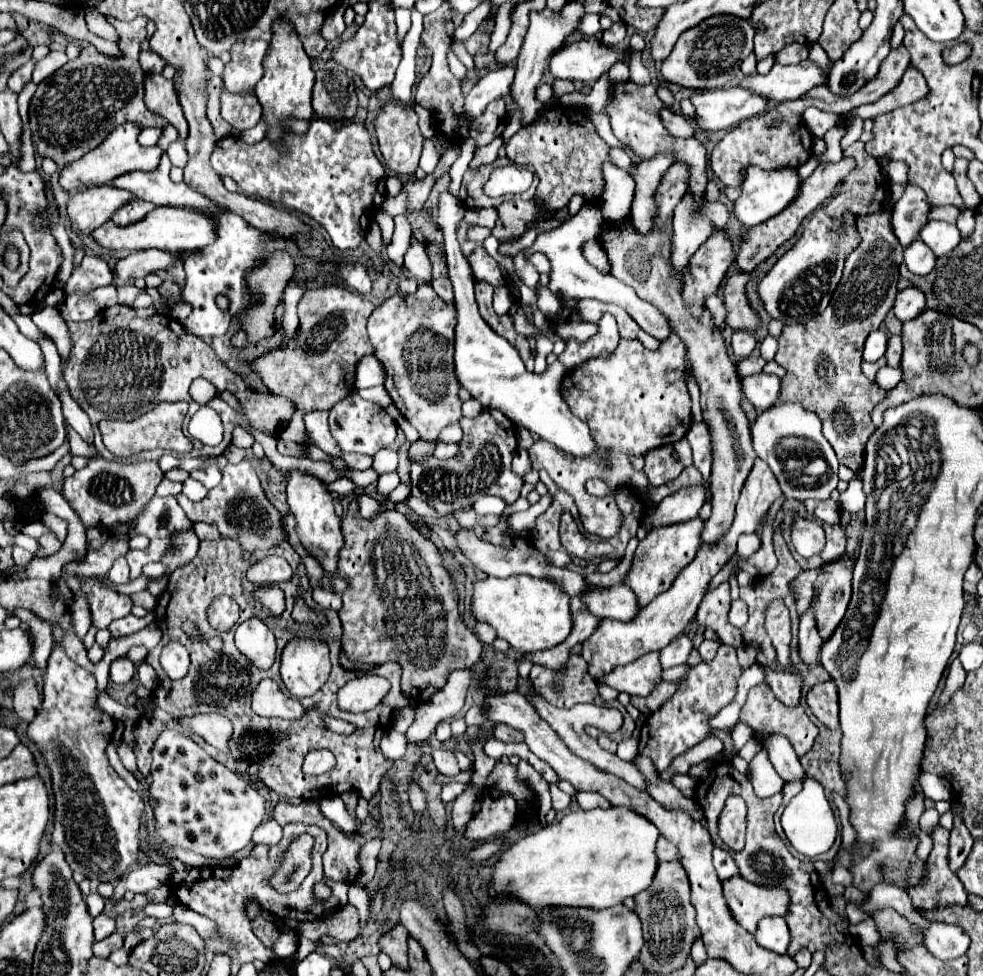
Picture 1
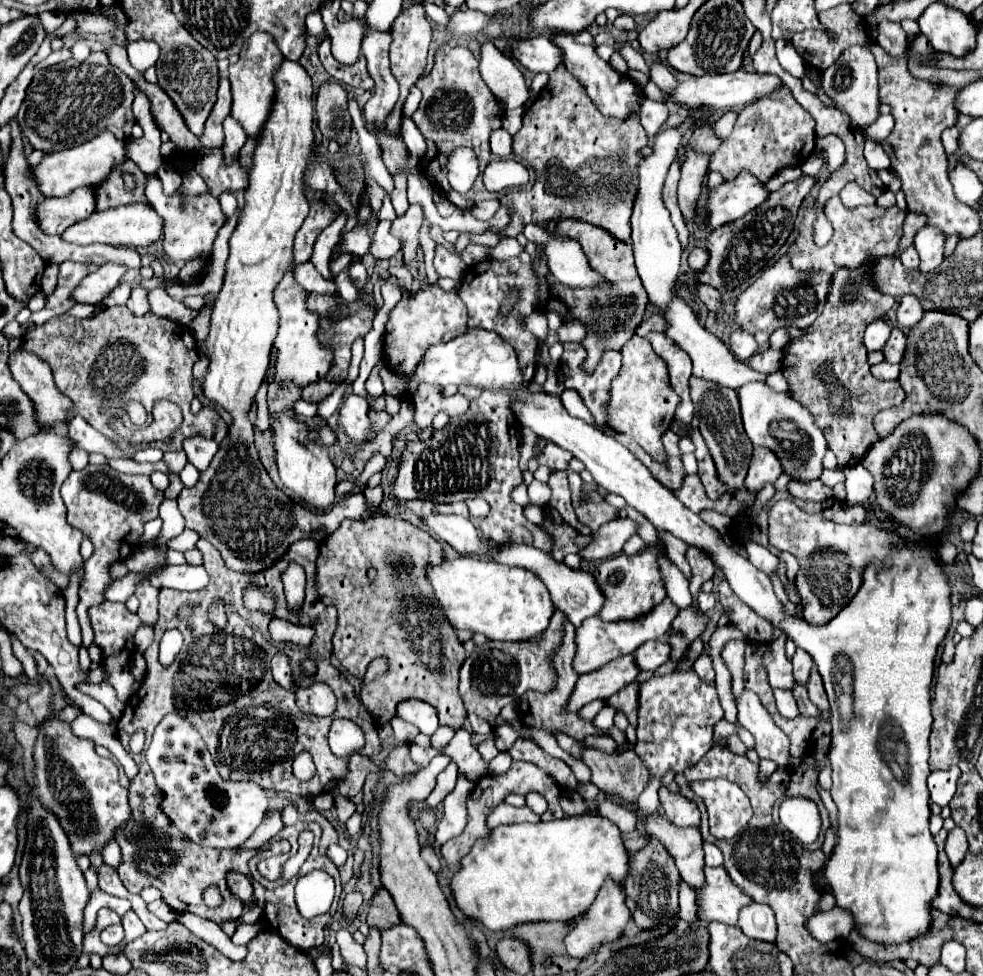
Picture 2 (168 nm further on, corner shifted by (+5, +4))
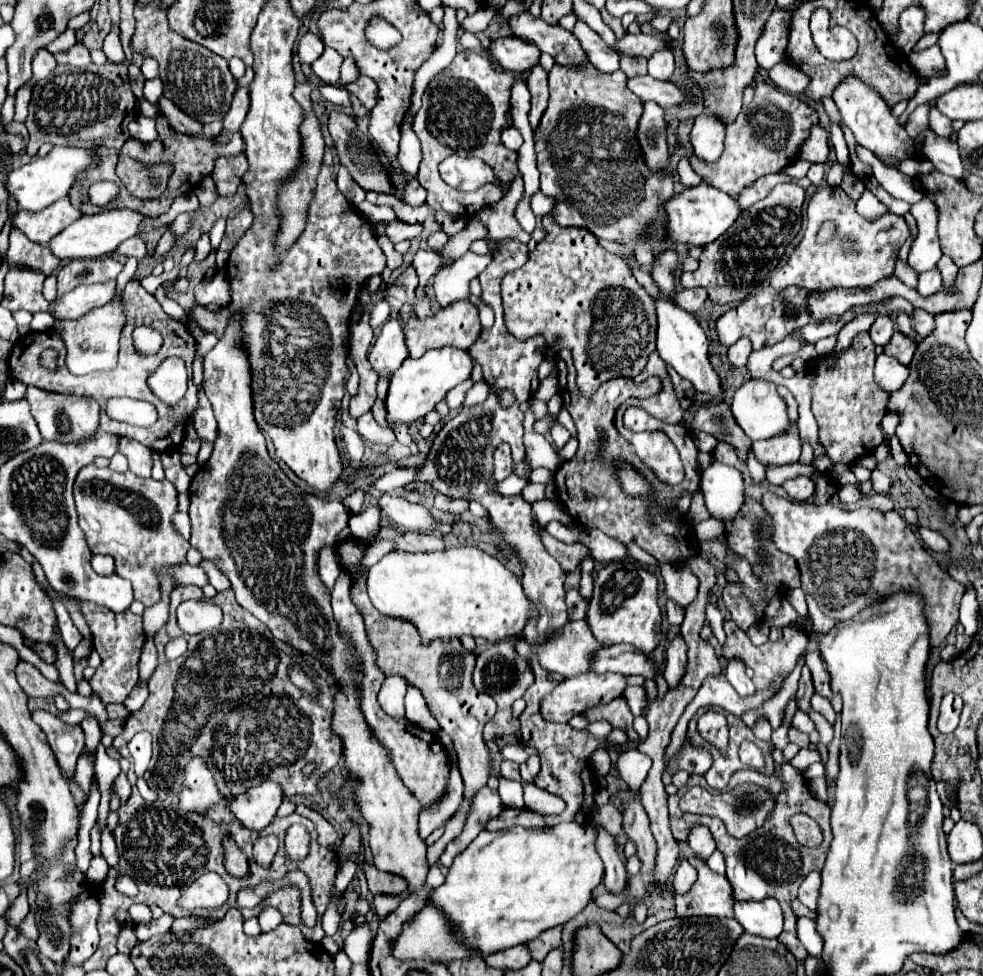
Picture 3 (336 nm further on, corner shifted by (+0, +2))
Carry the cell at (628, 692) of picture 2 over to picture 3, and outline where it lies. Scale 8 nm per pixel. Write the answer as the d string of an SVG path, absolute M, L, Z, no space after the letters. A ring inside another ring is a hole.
M623 696L607 702L607 706L597 706L597 708L591 708L585 712L585 716L595 722L595 720L601 720L601 718L607 718L615 728L623 728L627 734L629 734L629 740L631 742L637 742L639 736L637 732L633 730L633 714L627 706L627 700Z

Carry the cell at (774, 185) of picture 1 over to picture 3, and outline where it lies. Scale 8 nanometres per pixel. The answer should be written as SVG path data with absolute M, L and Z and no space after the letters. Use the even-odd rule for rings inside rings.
M705 182L673 196L665 204L665 210L667 210L667 220L669 220L667 224L669 242L701 246L701 248L709 242L715 242L743 212L739 202L735 202L735 196L723 194L723 190L715 190L715 186L707 186Z

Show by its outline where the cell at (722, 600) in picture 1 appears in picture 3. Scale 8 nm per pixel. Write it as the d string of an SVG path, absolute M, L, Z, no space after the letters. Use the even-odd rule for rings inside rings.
M677 634L671 642L669 648L665 652L665 680L669 684L669 688L677 686L681 676L685 674L685 666L687 666L687 646L683 642L683 636Z

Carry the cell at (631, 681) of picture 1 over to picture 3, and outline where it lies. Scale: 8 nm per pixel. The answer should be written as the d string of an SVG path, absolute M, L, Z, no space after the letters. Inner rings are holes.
M587 672L587 674L567 678L549 696L545 696L541 700L541 714L549 722L569 722L575 714L581 714L583 710L611 702L613 698L619 698L623 694L625 686L627 686L627 676L621 676L621 674L591 674L591 672Z

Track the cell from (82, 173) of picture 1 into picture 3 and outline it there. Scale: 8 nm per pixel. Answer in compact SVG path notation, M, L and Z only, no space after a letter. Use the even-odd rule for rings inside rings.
M53 146L53 150L45 158L31 158L31 162L13 168L7 176L7 192L15 196L19 208L23 210L43 210L45 206L57 202L59 198L67 196L71 192L71 186L75 182L75 176L83 172L89 164L91 158L95 156L95 148L91 150L81 150L81 148L63 148L63 146Z

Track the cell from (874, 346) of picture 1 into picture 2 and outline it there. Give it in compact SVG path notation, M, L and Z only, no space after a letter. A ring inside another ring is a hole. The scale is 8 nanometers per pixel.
M874 320L872 324L868 324L866 332L864 332L864 346L872 352L872 350L882 350L882 346L886 344L886 340L890 338L890 326L884 320Z

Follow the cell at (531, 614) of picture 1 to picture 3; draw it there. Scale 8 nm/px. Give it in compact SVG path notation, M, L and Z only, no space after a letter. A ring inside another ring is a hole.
M455 546L441 552L429 552L429 554L409 554L409 552L389 552L385 558L381 558L375 566L367 572L367 592L373 602L373 606L393 618L403 618L413 622L423 642L429 642L433 638L443 636L481 636L489 642L499 642L511 636L519 636L525 628L525 624L531 618L539 616L539 610L535 610L535 602L527 598L523 592L523 586L519 578L507 570L495 556L475 548L475 546Z

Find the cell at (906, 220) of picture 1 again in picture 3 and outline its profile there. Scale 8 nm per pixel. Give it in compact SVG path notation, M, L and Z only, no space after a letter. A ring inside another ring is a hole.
M819 188L807 208L807 230L795 252L789 256L787 264L771 278L775 290L787 286L799 286L815 292L825 292L833 286L871 286L881 278L893 274L895 260L901 244L909 238L909 226L905 218L885 212L881 218L869 222L857 214L851 198L841 188ZM823 220L833 220L837 224L837 238L831 244L819 246L815 240L817 228Z

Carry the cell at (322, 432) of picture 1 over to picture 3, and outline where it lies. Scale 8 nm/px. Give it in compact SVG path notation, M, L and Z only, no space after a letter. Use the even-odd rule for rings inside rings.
M387 302L375 304L375 306L371 308L371 312L369 312L369 326L371 326L373 330L379 328L379 326L383 326L383 324L387 322L387 318L389 318L389 312L391 312L391 306L389 306Z

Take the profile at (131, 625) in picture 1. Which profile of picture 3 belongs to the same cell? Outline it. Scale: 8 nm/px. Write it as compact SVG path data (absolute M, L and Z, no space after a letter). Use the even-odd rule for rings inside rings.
M93 602L83 604L83 616L93 634L93 648L101 654L101 666L95 670L95 676L89 680L91 688L101 696L105 704L109 702L125 702L133 686L139 682L139 656L145 642L141 616L133 614L131 610L125 612L111 612L105 606L97 606Z

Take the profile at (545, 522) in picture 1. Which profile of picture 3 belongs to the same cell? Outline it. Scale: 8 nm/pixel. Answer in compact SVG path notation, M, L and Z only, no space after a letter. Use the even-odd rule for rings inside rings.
M555 424L553 428L555 428L555 430L551 430L551 438L553 438L553 442L555 442L557 450L563 450L563 446L569 442L571 434L569 434L561 424Z

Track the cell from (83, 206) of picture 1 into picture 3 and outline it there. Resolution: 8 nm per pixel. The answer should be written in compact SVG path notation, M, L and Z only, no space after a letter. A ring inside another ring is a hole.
M61 198L59 202L43 208L39 214L31 214L31 210L19 210L13 218L13 226L17 226L27 238L47 246L55 234L59 234L65 226L81 218L83 212L71 204L69 198Z

